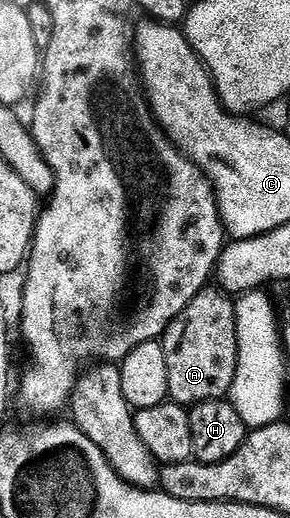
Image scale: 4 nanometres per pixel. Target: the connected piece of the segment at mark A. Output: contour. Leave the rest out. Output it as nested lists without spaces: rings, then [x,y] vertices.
[[[208,285],[189,301],[185,310],[175,318],[161,336],[165,353],[165,369],[169,369],[170,402],[182,405],[208,403],[214,399],[226,400],[231,393],[237,367],[237,321],[235,320],[236,300],[215,285]]]

